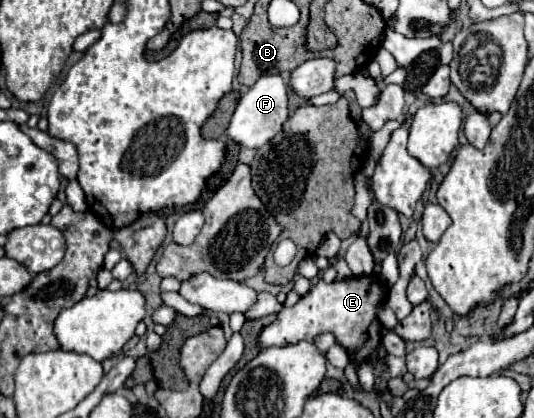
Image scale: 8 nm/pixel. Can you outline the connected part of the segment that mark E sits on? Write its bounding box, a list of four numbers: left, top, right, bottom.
[259,273,387,393]

